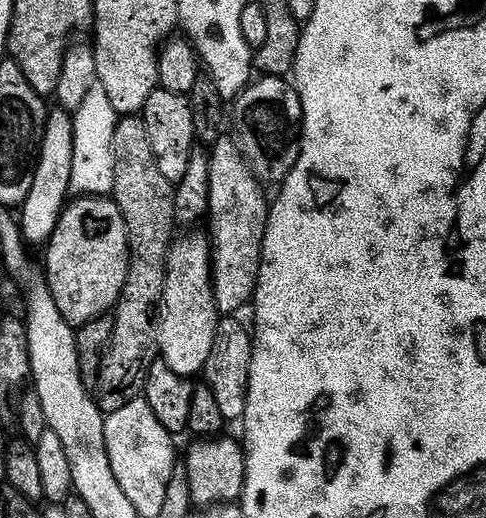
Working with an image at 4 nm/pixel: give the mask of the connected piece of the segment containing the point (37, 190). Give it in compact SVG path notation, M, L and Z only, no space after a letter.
M59 106L47 109L44 117L44 133L38 150L38 162L34 166L34 182L30 194L18 208L20 235L29 245L43 245L60 217L70 196L70 166L74 162L74 130L72 116Z

